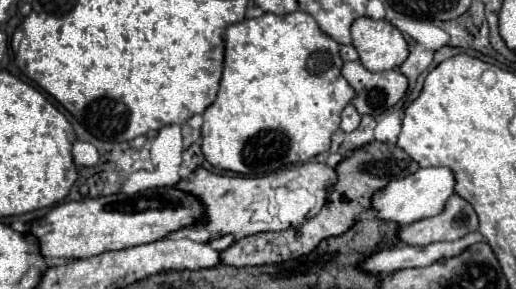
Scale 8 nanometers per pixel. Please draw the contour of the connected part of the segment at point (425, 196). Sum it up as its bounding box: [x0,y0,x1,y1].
[373,166,455,226]

